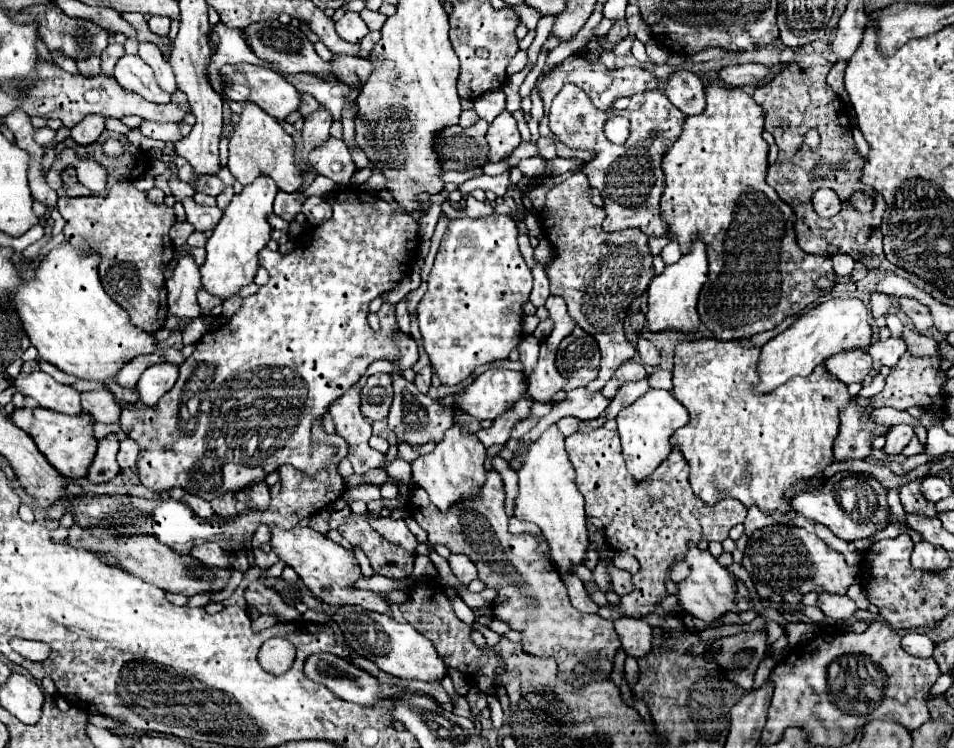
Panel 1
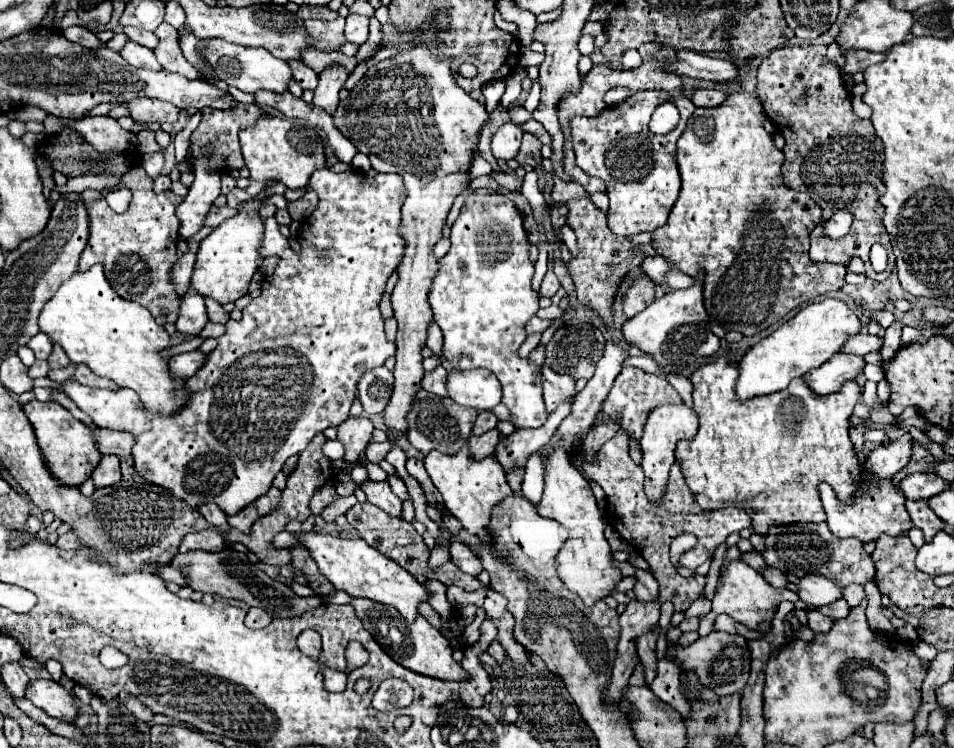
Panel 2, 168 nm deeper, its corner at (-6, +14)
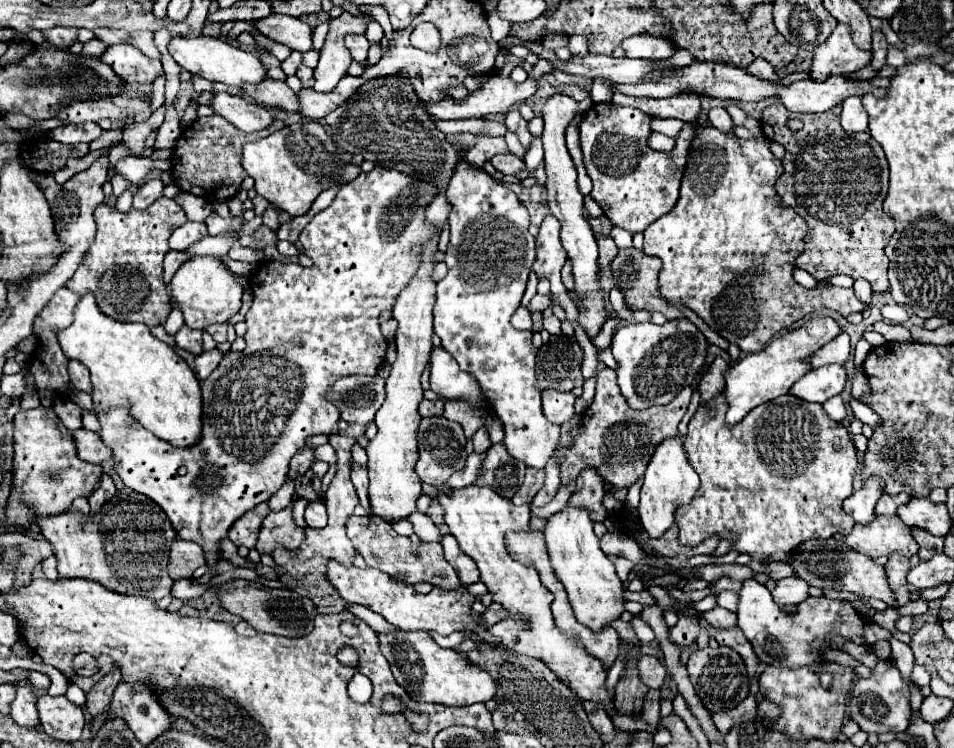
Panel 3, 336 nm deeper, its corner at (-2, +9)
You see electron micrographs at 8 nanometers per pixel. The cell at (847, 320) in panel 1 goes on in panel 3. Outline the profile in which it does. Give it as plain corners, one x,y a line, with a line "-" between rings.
813,316
801,328
789,330
779,338
771,340
761,352
747,354
739,362
735,362
725,372
725,398
729,402
729,410
725,422
729,426
741,422
749,410
769,400
775,400
789,392
789,388
811,370
809,358
821,346
831,342
837,334
841,334
841,326
831,316

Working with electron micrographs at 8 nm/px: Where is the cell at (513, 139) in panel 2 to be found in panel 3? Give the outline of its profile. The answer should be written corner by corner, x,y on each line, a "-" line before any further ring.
505,152
505,154
497,154
493,156
491,164
495,166
495,170
503,172
503,174
513,174
517,178
527,178
527,170
525,170
525,162
519,160
515,154
511,152

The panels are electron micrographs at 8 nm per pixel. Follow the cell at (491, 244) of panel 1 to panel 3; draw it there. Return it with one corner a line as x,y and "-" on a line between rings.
461,162
449,182
449,190
447,190
447,198
453,204
453,210
449,214
449,226
451,226
451,240
449,240
449,248
445,254
445,264
449,268
447,276
437,284
437,300
435,300
435,308
433,308
433,318
435,318
435,334
441,338
441,346
457,360
461,370
467,370
469,374
475,376
475,380
479,382
483,394
487,396
487,400
491,402
491,408
495,410
495,414
501,418
501,422
505,424
505,446
509,450
511,456
515,456
517,460
523,460
529,468
543,468
545,462
549,460
549,456
553,454
557,440
559,440
559,426
551,424
545,420
543,410
541,410
541,388
537,386
537,372
535,372
535,348
531,346
531,336
533,332
519,332
511,326
511,316
515,314
515,310
521,306
521,298
525,292
525,284
527,284
527,276
531,272
533,260
535,260
535,238
529,234
529,214
525,210
525,206
517,200
517,196
503,184
495,182
487,172
483,170
473,170
471,166
467,166
465,162

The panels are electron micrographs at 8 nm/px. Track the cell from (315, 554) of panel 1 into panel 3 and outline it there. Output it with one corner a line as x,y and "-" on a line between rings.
327,562
327,580
335,586
339,596
347,600
349,604
361,604
371,608
373,612
381,614
389,624
403,628
403,630
427,630
427,632
439,632
443,636
449,636
455,630
473,630
479,634
479,640
493,644
495,648
503,650
499,646
499,640
485,634
485,626
475,626
479,622
479,614
471,610
471,604
475,598
465,590
465,586
457,590
441,590
433,588
429,594
417,592
411,584
397,582
393,576
379,572
375,568
357,568
357,566
341,566
341,562

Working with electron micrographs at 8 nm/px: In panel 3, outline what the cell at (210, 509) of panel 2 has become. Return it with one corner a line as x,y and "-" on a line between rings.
223,538
223,540
219,542
219,548
221,548
221,558
223,558
223,560
227,560
227,562
231,562
231,564
235,564
235,566
253,566
251,562
247,562
245,558
239,556
237,546
235,546
229,538

